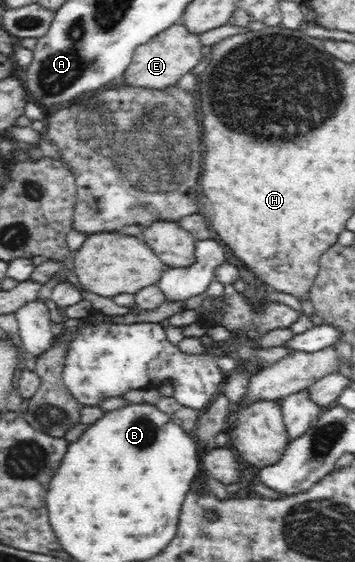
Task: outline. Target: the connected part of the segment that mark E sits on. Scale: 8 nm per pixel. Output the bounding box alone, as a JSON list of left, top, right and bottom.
[122,20,200,88]

